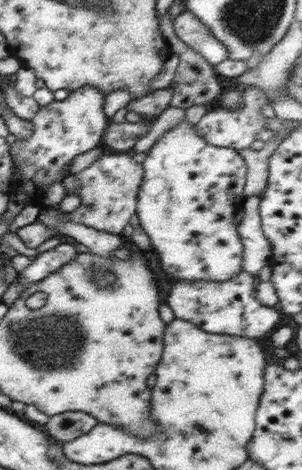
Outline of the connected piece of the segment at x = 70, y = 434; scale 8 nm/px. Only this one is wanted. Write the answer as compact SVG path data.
M65 412L50 416L45 429L56 442L68 442L89 433L97 423L92 415L85 412Z

